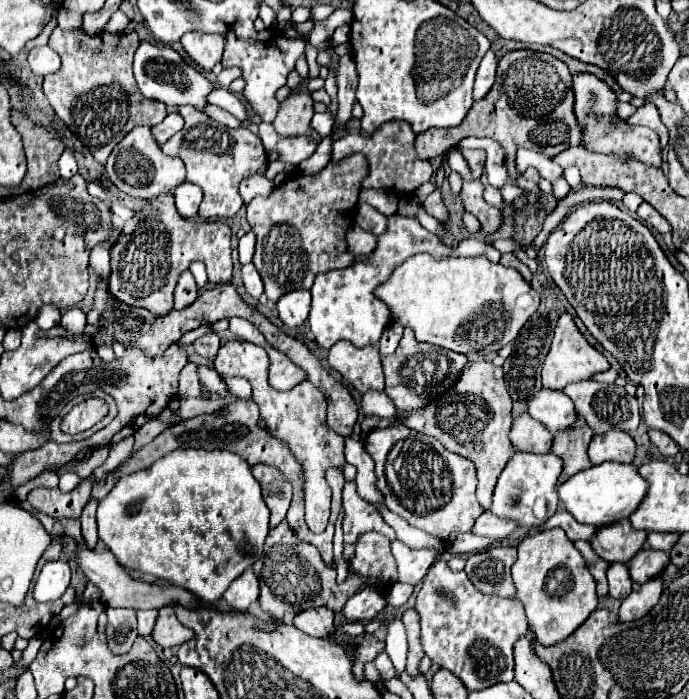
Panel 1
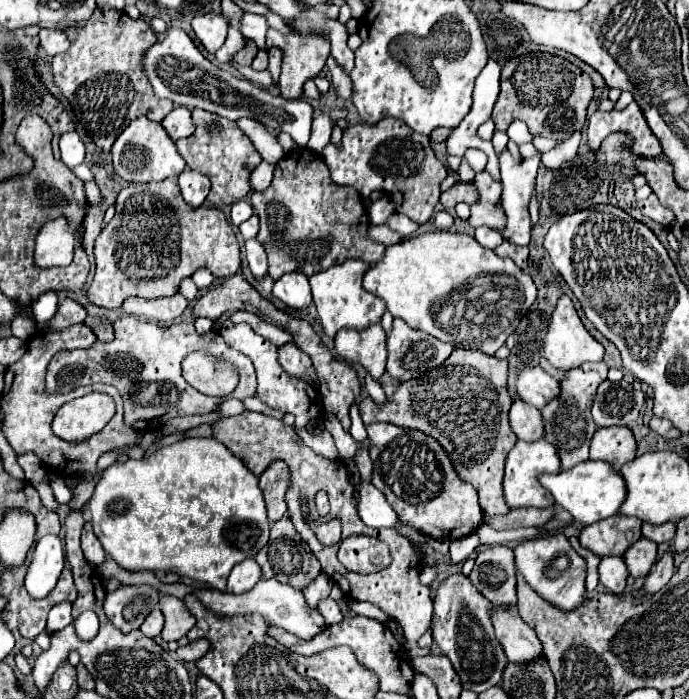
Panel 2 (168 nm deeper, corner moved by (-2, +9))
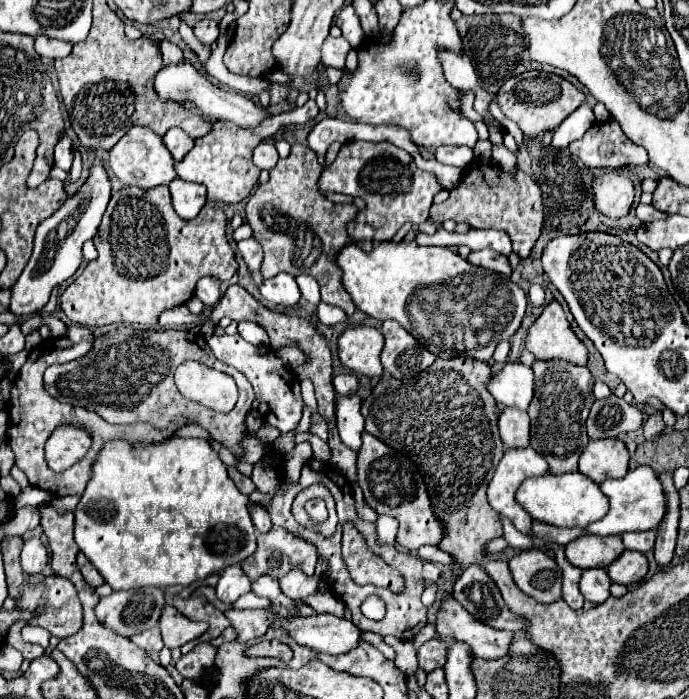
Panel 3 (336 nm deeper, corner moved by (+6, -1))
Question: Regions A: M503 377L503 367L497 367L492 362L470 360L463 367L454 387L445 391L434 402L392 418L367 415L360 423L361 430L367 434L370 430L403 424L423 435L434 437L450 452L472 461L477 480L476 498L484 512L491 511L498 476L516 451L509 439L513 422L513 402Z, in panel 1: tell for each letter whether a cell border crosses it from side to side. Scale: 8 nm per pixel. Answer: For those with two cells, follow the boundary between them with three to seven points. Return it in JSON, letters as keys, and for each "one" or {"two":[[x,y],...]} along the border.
{"A":"one"}

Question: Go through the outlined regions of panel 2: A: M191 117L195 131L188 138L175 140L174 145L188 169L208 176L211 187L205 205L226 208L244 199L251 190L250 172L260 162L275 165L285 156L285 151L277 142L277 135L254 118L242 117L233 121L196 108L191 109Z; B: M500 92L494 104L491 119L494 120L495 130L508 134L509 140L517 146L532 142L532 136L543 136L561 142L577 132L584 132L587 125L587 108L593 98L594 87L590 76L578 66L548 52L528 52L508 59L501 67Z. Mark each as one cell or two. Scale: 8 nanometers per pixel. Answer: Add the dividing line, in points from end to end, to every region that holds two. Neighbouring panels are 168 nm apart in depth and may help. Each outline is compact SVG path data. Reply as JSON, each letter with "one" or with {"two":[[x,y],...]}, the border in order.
{"A":{"two":[[235,121],[237,127],[252,142],[263,160]]},"B":{"two":[[507,131],[507,128],[515,120],[519,119],[526,125],[527,130],[532,135]]}}

